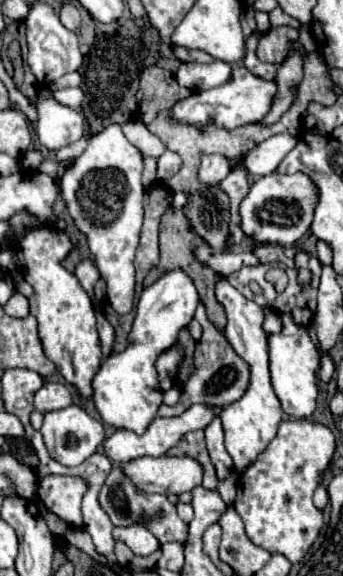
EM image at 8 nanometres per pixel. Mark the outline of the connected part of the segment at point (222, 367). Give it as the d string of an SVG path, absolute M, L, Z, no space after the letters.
M199 303L197 305L197 311L195 311L195 319L201 323L203 327L203 335L201 339L197 341L197 347L195 347L195 355L193 355L193 361L195 361L195 371L189 375L187 383L183 385L181 389L181 399L177 405L173 407L167 407L167 405L161 405L157 415L159 417L179 417L183 415L191 405L195 403L201 403L201 405L209 405L209 407L223 407L223 405L229 405L233 401L237 401L247 385L249 385L249 367L247 363L235 355L235 351L231 349L231 345L227 343L227 339L223 337L221 331L217 331L207 315L205 315L205 305Z

